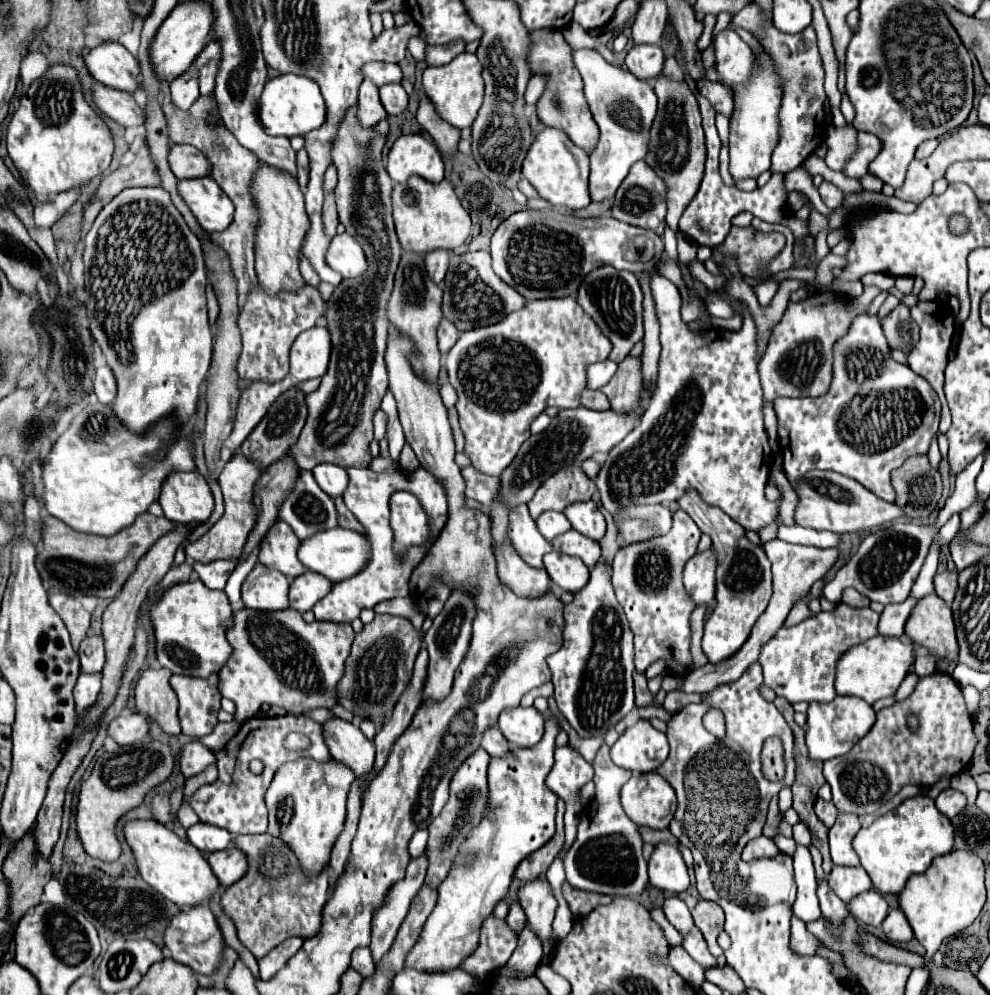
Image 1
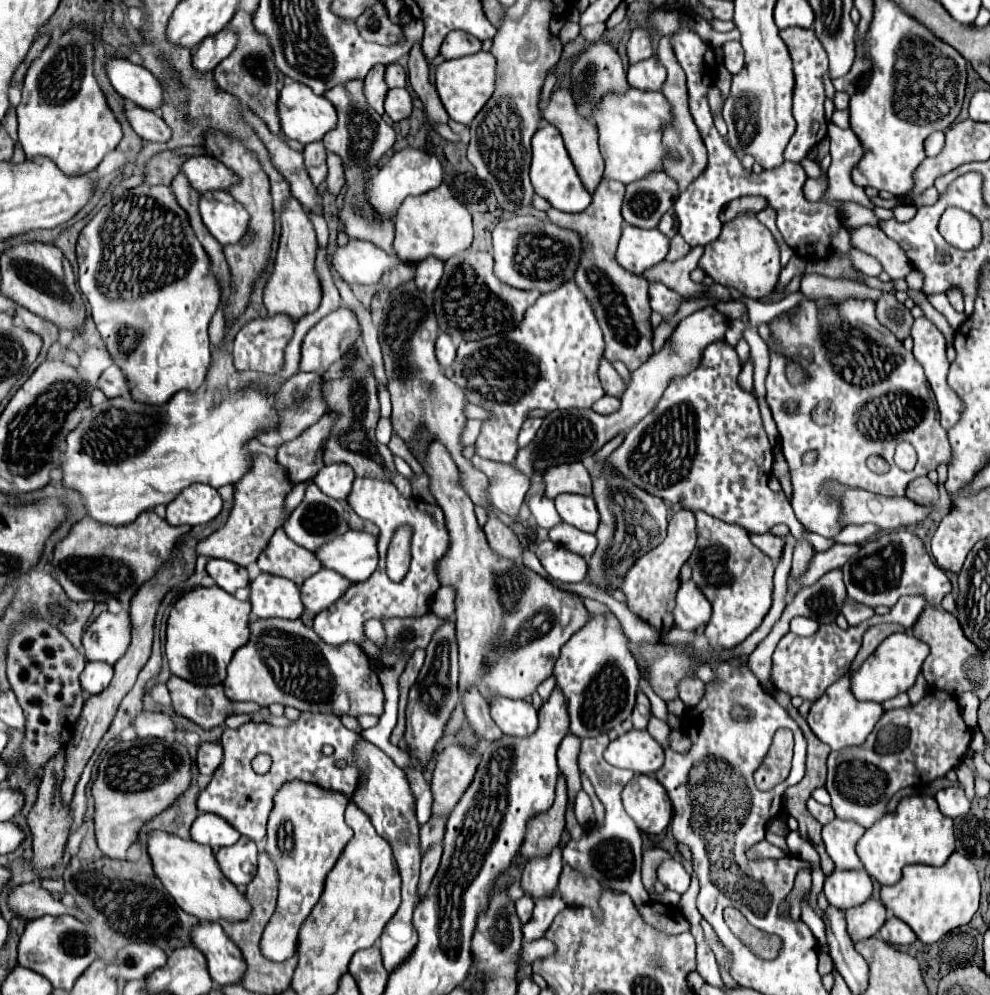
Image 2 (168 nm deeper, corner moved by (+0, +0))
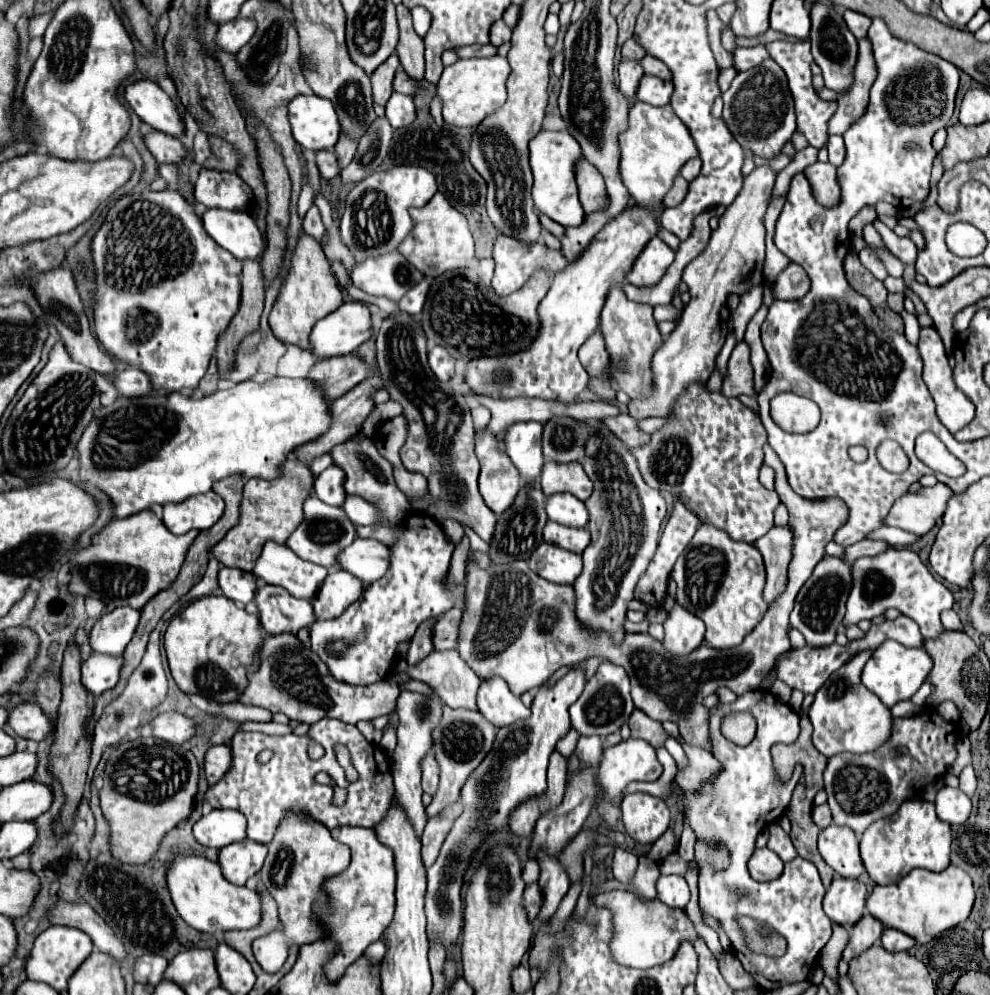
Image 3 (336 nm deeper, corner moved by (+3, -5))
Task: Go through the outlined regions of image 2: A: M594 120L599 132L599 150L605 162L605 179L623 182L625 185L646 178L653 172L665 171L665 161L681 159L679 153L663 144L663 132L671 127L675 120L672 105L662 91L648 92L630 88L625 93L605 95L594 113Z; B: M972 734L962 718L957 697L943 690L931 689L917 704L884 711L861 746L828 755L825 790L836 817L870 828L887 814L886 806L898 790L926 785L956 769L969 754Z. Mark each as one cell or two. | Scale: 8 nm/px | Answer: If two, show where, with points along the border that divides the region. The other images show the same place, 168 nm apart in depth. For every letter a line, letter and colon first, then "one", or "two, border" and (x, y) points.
A: one
B: one

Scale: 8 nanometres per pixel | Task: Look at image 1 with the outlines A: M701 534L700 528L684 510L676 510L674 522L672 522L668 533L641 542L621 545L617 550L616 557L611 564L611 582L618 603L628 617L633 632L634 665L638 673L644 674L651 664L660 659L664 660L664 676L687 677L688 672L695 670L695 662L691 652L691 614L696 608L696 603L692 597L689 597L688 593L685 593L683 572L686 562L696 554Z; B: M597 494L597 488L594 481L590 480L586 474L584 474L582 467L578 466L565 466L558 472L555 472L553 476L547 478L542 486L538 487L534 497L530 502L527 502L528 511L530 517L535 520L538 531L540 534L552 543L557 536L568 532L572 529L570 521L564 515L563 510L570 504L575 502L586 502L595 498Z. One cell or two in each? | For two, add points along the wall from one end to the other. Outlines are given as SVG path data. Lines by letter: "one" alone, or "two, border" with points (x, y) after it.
A: one
B: two, border (562, 511), (544, 511), (535, 521)

